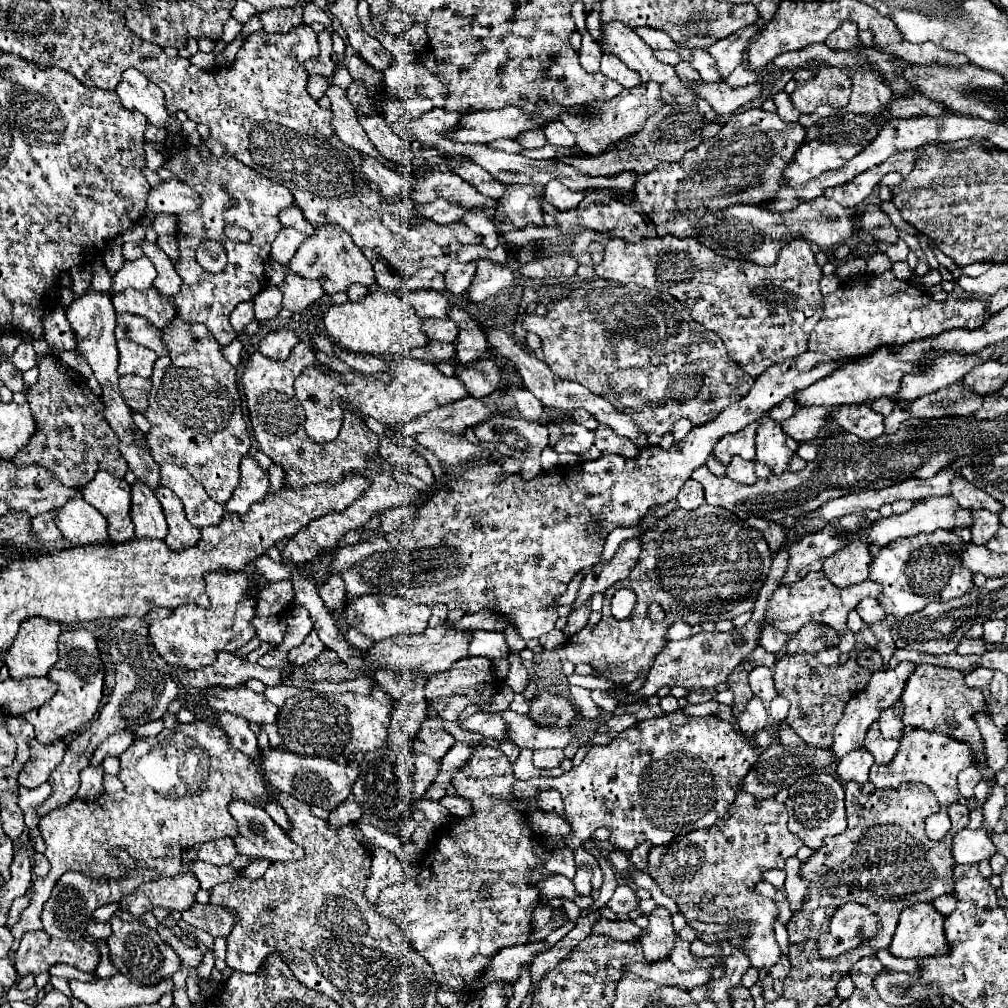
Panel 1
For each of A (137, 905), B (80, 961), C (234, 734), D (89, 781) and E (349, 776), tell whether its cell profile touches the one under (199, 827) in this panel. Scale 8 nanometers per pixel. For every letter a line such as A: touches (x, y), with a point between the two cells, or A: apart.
A: touches (172, 875)
B: touches (21, 940)
C: touches (233, 745)
D: touches (91, 800)
E: touches (261, 772)

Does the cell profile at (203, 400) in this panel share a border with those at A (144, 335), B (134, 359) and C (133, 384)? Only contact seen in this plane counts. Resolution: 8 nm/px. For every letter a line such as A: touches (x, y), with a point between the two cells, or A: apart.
A: touches (164, 344)
B: touches (153, 367)
C: touches (148, 395)

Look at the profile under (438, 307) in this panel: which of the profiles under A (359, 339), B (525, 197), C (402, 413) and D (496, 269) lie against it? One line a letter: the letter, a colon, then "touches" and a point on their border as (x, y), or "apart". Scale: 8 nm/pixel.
A: touches (411, 305)
B: apart
C: apart
D: apart

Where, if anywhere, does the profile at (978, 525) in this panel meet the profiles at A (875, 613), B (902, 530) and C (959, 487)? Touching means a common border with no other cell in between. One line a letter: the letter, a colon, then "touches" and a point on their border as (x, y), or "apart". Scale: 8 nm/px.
A: apart
B: touches (972, 517)
C: touches (985, 509)

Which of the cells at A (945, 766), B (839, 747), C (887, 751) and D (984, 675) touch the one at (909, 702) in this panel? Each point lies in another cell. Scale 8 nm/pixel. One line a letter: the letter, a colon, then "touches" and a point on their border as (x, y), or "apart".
A: touches (951, 737)
B: touches (905, 682)
C: apart
D: touches (969, 686)

